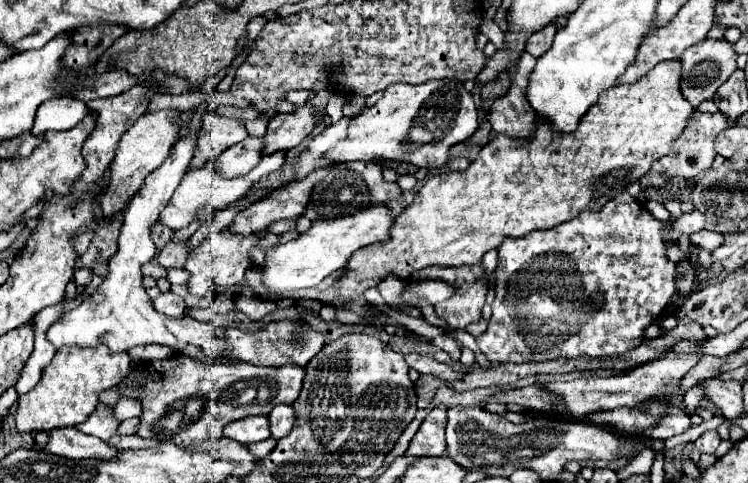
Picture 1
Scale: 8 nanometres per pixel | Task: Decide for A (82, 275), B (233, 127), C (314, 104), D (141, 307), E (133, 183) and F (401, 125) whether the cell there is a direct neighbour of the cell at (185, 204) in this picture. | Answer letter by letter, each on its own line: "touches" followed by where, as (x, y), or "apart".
A: apart
B: touches (197, 167)
C: touches (275, 151)
D: touches (173, 193)
E: apart
F: touches (265, 175)

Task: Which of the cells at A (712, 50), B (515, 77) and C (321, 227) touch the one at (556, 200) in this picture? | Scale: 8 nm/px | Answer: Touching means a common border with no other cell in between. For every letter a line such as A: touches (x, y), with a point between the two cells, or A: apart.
A: touches (680, 88)
B: touches (518, 136)
C: touches (371, 244)

